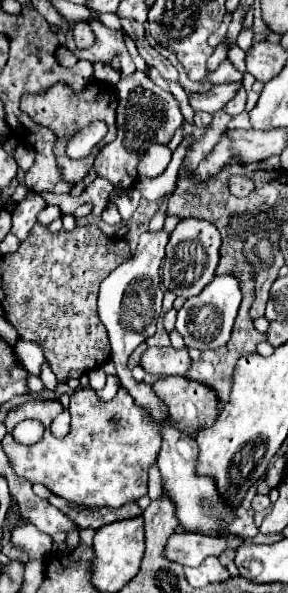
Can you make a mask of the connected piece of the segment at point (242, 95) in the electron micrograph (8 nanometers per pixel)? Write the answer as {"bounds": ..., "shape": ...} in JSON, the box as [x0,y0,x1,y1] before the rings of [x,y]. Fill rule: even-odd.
{"bounds":[223,89,247,115],"shape":[[[241,89],[241,91],[237,93],[237,97],[223,107],[223,111],[225,111],[225,113],[231,113],[231,115],[241,113],[241,111],[245,109],[245,99],[247,99],[247,93],[245,93],[245,89]]]}

